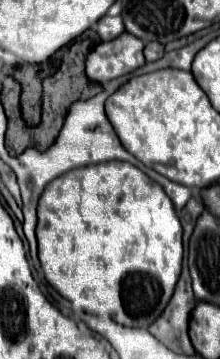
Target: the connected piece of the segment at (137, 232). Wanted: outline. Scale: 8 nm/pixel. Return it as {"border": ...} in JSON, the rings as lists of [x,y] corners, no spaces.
{"border":[[[102,162],[102,164],[92,164],[92,166],[84,166],[84,168],[74,168],[58,178],[54,178],[38,204],[38,228],[36,228],[36,236],[38,236],[38,258],[44,270],[44,276],[48,280],[48,284],[66,300],[70,300],[76,308],[82,308],[84,312],[96,314],[96,316],[106,316],[112,318],[116,324],[122,326],[130,326],[130,328],[148,328],[152,324],[152,320],[156,320],[156,316],[160,316],[160,312],[164,312],[164,308],[168,306],[168,300],[172,298],[172,292],[176,288],[176,282],[180,278],[182,272],[182,256],[184,256],[184,248],[182,248],[182,224],[178,220],[178,214],[174,210],[172,200],[166,196],[164,188],[154,182],[152,178],[148,178],[140,168],[132,166],[130,162]]]}

